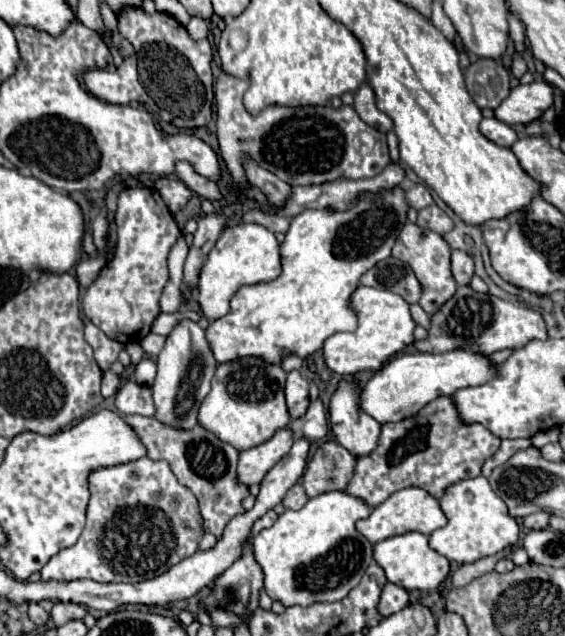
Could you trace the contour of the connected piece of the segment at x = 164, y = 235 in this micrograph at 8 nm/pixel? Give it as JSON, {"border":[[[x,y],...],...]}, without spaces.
{"border":[[[126,188],[118,194],[118,242],[114,258],[102,268],[82,298],[82,310],[106,336],[122,344],[140,342],[160,314],[160,294],[168,282],[168,252],[180,236],[170,210],[156,190]]]}

